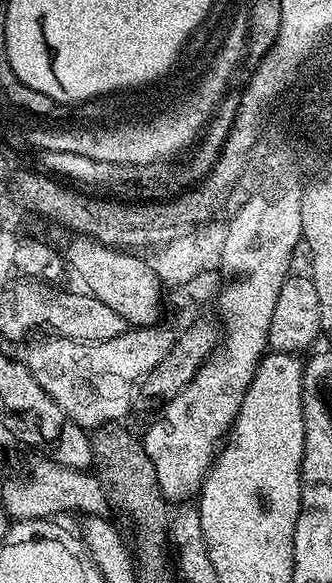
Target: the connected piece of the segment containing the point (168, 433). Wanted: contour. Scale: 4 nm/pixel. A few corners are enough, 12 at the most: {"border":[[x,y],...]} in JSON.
{"border":[[247,195],[220,342],[141,436],[171,504],[202,490],[264,358],[302,200]]}

